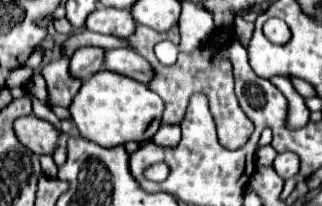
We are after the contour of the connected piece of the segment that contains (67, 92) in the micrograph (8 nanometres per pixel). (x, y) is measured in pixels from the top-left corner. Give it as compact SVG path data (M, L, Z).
M61 55L57 61L51 61L47 65L41 67L41 75L47 81L47 105L61 105L61 107L69 107L75 93L81 87L81 81L77 81L75 77L71 77L69 73L69 55Z

